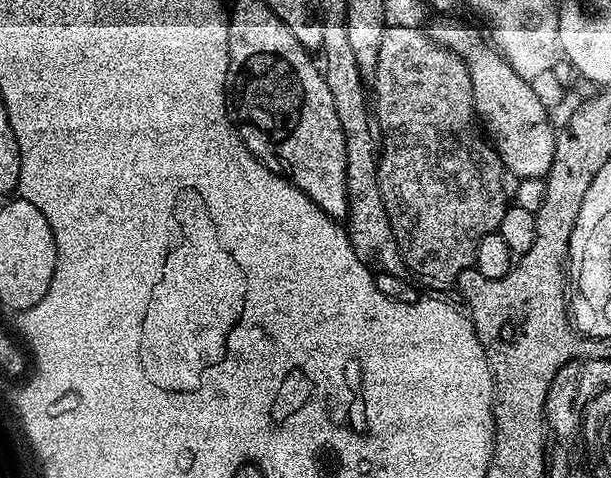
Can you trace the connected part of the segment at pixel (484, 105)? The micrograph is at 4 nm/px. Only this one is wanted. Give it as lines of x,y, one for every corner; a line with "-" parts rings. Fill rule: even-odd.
437,19
433,26
427,29
427,34
436,45
442,45
450,53
454,53
460,61
469,69
471,75
471,91
473,92
473,106
477,116
497,154
501,156
501,163
514,178
524,179
527,177
544,178
549,172
551,163
555,159
555,143
557,142
558,130
553,129
553,121
550,110
539,103
535,96
532,84
525,81
510,67
504,58
494,49
494,46
484,41
469,25
460,25
457,21
445,22
445,19

